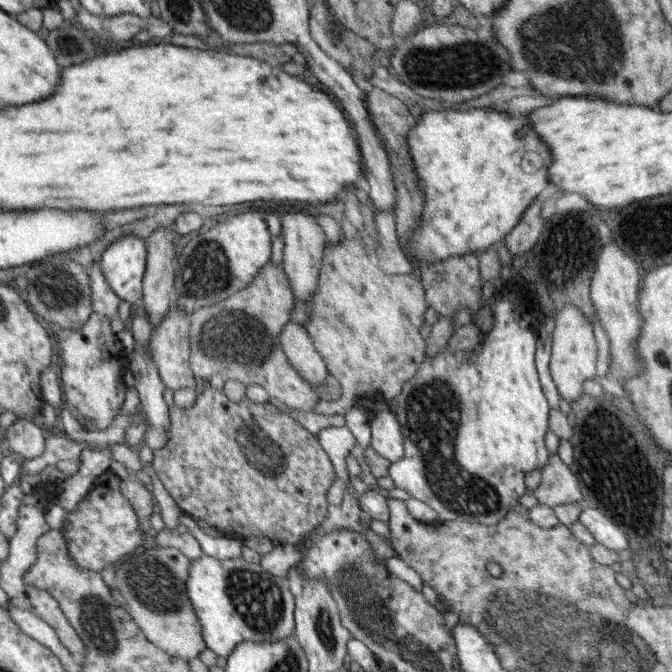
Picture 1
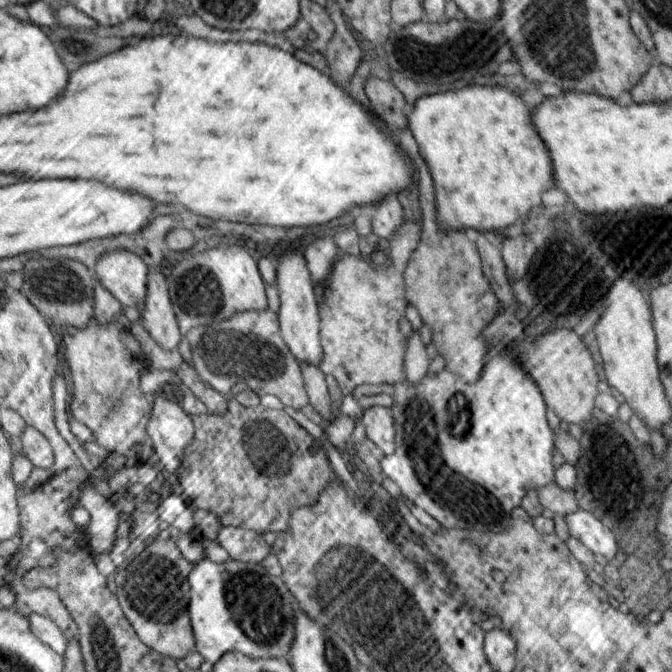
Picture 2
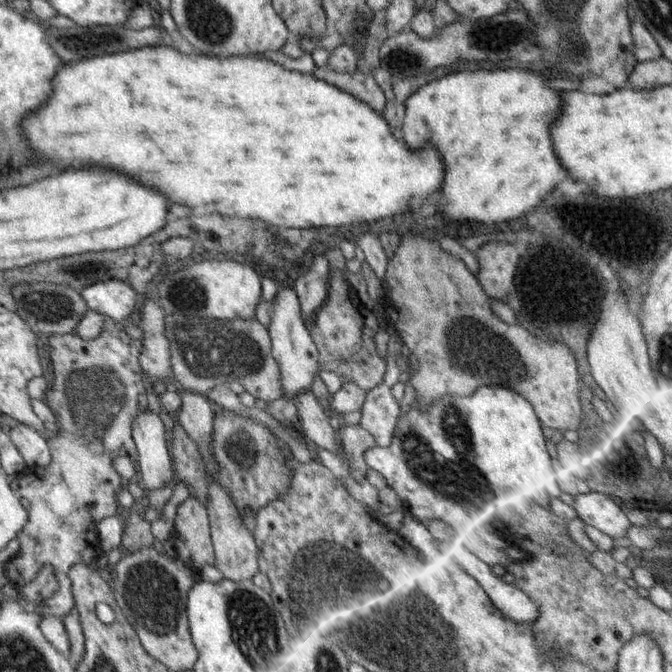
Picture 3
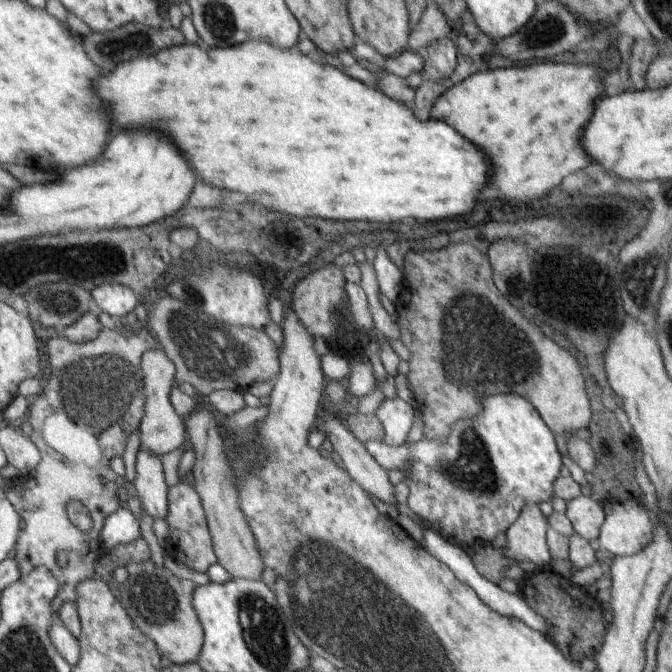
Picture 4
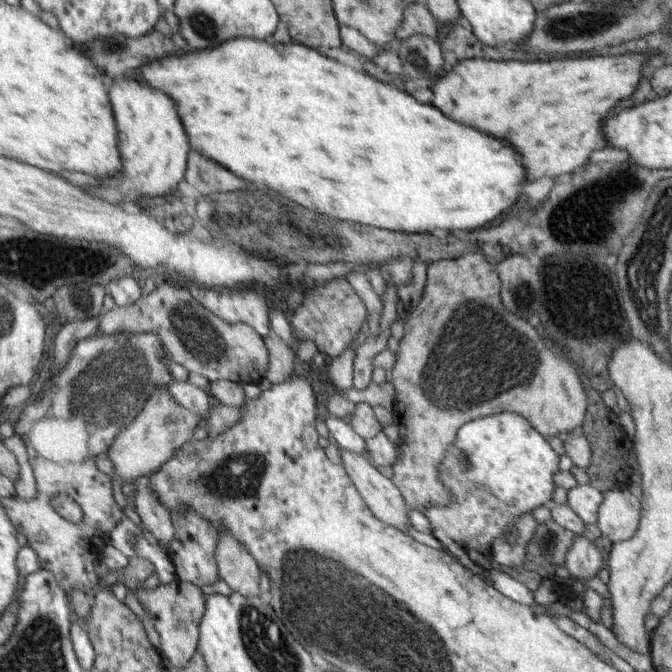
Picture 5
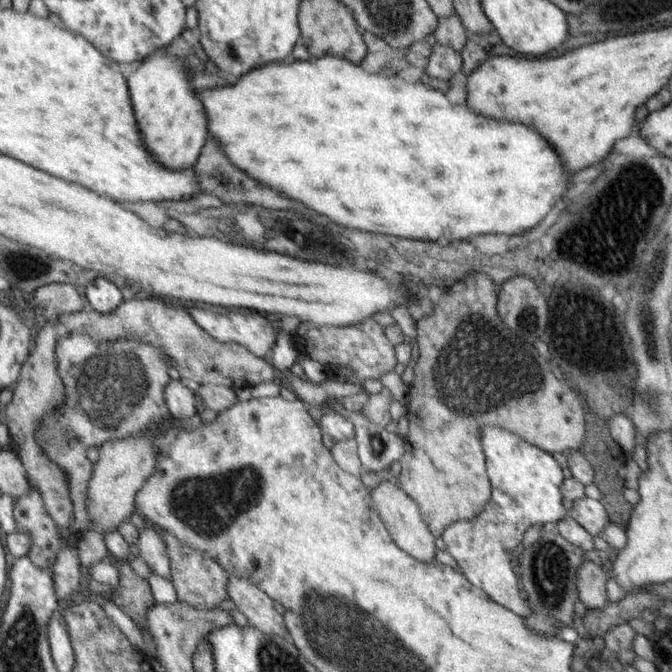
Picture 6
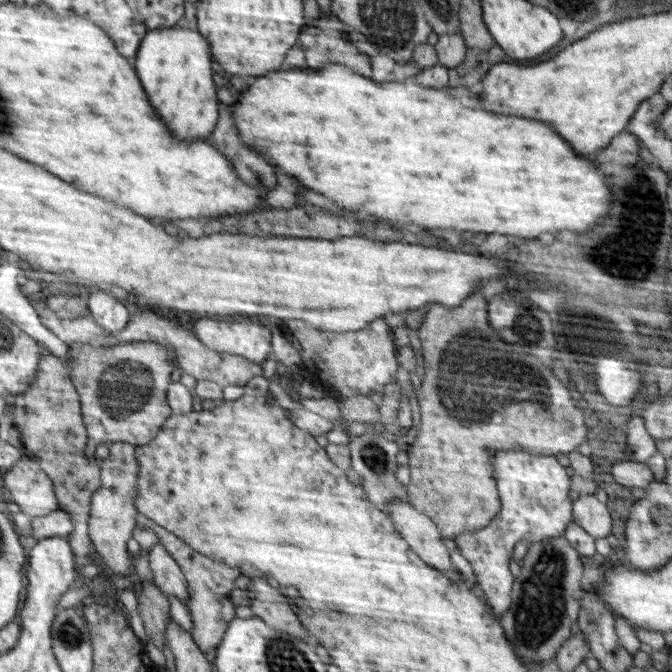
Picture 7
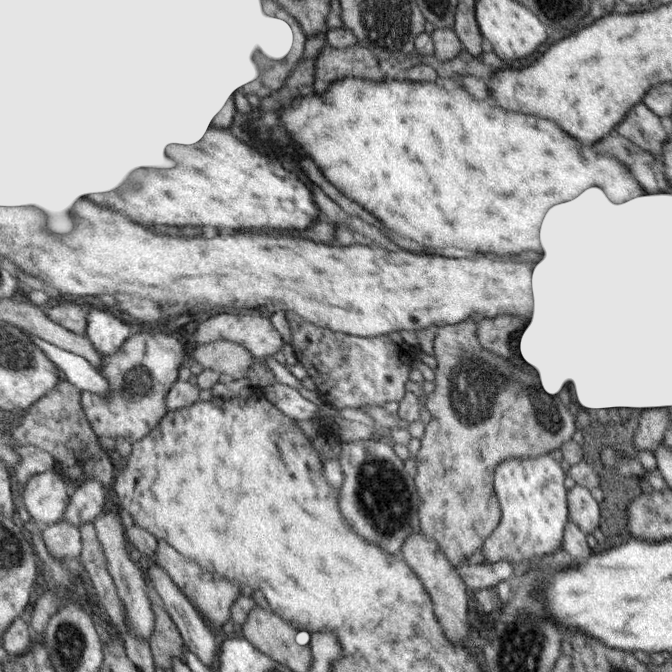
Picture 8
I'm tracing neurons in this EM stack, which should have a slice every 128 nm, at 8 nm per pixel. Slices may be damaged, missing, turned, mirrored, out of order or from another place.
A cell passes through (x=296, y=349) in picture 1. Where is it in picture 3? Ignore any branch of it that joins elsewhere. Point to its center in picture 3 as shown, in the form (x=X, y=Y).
(x=316, y=427)

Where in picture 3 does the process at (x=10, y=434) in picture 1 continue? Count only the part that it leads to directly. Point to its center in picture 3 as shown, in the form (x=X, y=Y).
(x=33, y=445)

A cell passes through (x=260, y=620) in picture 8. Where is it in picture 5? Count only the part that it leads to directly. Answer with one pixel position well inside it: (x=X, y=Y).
(x=235, y=566)

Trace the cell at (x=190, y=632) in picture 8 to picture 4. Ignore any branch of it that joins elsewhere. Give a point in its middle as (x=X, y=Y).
(x=152, y=489)

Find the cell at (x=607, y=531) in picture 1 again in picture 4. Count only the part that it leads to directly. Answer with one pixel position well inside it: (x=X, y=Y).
(x=586, y=517)

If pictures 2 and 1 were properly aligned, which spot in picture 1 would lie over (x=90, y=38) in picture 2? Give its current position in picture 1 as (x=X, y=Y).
(x=96, y=39)

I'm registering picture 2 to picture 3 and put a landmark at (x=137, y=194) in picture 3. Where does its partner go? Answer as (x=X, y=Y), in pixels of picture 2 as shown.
(x=145, y=186)

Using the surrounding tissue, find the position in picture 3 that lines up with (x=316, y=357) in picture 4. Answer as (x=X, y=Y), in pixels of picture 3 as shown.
(x=306, y=359)

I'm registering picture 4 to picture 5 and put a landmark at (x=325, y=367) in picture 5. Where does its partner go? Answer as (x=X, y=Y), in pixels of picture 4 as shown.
(x=324, y=367)

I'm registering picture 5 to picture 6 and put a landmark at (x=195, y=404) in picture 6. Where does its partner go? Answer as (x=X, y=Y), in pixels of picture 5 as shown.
(x=200, y=397)

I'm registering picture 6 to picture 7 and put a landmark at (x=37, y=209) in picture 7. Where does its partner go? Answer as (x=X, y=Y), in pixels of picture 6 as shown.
(x=36, y=201)

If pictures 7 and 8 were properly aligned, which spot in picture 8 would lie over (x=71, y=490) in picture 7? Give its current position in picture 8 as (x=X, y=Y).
(x=79, y=491)

